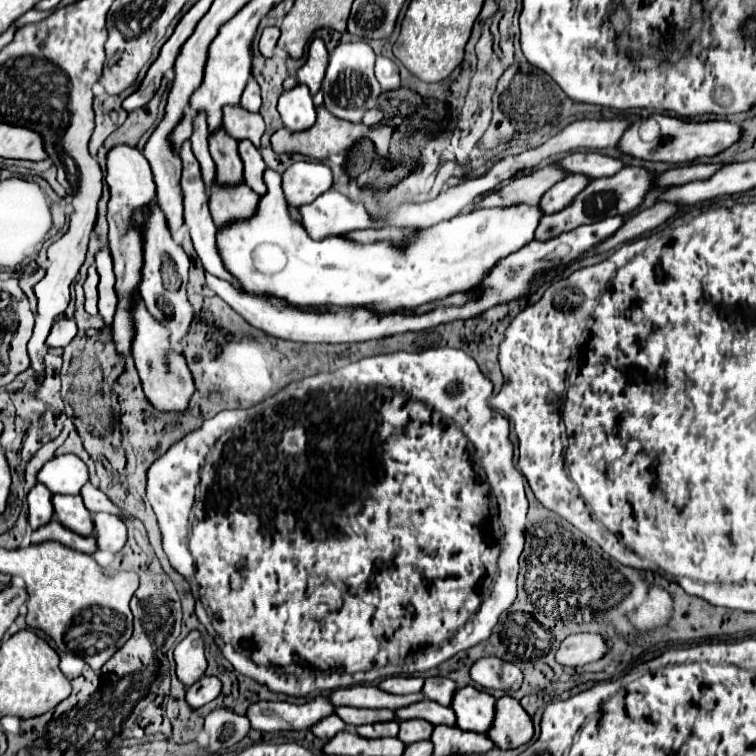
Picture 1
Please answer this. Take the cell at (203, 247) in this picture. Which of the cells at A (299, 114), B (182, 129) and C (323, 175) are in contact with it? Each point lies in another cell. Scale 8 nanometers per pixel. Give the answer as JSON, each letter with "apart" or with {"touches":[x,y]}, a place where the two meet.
{"A":"apart","B":{"touches":[183,143]},"C":"apart"}

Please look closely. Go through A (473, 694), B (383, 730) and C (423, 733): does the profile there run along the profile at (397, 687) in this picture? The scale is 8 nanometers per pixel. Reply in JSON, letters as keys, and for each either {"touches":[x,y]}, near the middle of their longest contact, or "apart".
{"A":"apart","B":"apart","C":"apart"}

